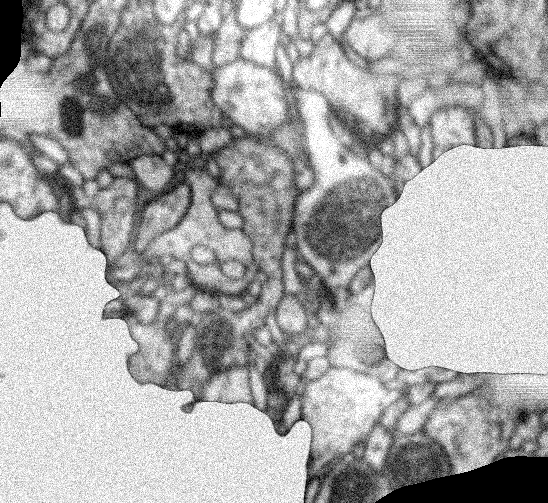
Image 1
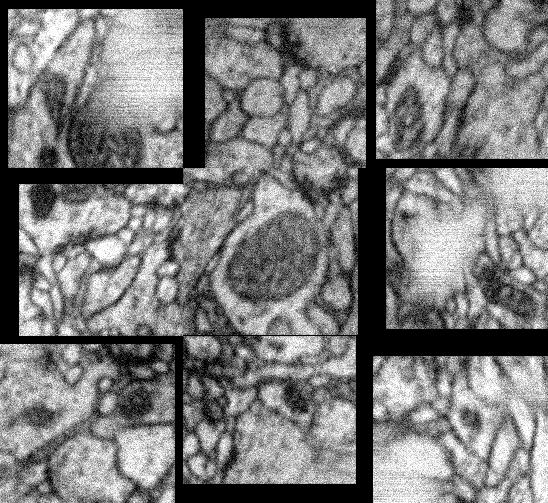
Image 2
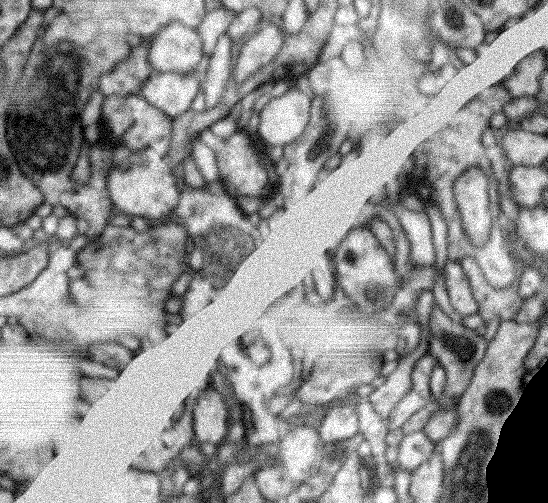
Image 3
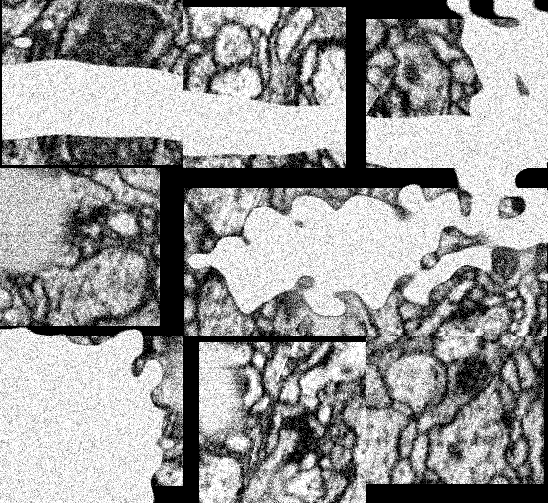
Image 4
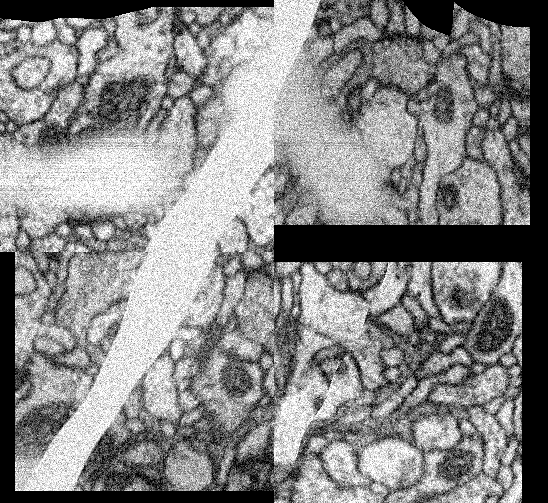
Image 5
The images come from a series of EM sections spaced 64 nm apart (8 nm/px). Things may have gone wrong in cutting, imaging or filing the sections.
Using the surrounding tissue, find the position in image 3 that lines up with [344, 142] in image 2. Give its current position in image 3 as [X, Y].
[258, 120]

